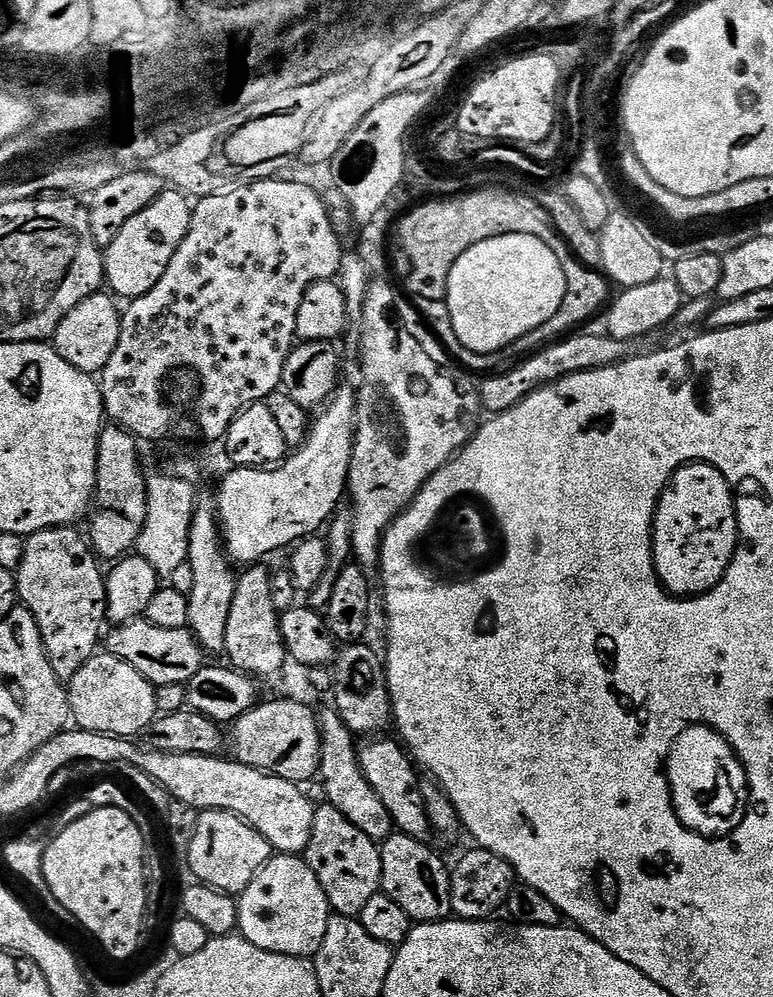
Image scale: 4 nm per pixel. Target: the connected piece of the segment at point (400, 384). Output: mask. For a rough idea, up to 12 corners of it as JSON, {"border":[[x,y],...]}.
{"border":[[397,289],[364,295],[352,554],[472,441],[468,388]]}

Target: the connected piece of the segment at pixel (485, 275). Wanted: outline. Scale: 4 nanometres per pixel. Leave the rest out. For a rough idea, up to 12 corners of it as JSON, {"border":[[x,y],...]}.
{"border":[[478,240],[448,275],[454,334],[483,358],[566,298],[558,254]]}

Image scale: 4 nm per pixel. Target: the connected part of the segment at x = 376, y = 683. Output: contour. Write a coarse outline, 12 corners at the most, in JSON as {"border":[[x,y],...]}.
{"border":[[343,645],[331,703],[360,738],[393,723],[384,660]]}

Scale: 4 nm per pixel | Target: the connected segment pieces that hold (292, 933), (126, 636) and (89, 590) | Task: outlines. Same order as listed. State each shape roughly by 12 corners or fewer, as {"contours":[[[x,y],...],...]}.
{"contours":[[[273,855],[239,893],[239,935],[312,958],[326,890],[303,855]],[[141,618],[109,631],[151,684],[187,685],[206,653],[188,627]],[[72,526],[27,537],[14,573],[50,666],[72,680],[108,614]]]}

